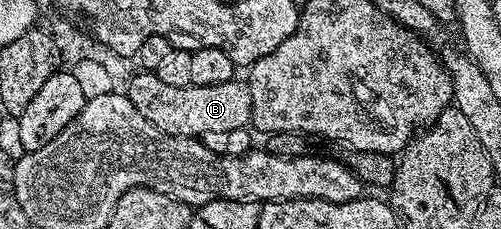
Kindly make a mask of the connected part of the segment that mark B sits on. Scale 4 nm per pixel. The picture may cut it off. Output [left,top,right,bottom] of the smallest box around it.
[126,73,252,137]

